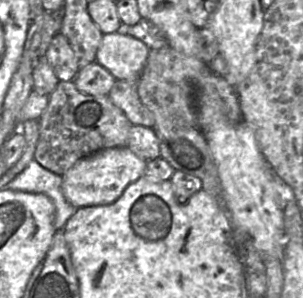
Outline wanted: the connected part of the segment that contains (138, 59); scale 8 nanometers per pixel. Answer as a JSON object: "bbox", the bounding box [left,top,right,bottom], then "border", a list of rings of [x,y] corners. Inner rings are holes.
{"bbox":[96,32,149,80],"border":[[[118,32],[103,34],[96,54],[96,62],[106,68],[116,80],[137,79],[145,67],[149,51],[145,43],[130,35]]]}

